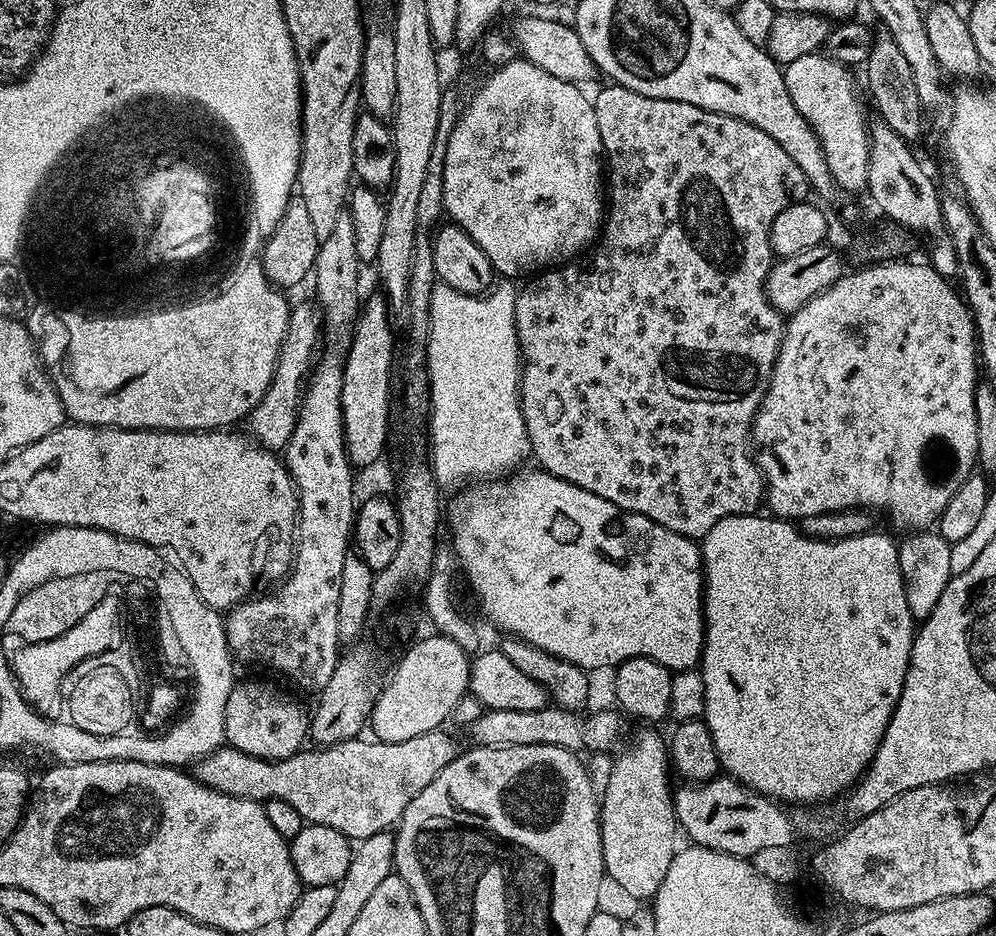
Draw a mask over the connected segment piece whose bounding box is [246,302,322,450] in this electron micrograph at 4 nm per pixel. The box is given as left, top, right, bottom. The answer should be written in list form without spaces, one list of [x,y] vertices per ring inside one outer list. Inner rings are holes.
[[[315,303],[300,304],[288,314],[286,334],[282,338],[282,346],[278,350],[276,373],[272,375],[270,386],[262,400],[254,406],[254,410],[246,418],[247,431],[251,439],[263,448],[282,450],[288,445],[290,434],[296,425],[296,415],[300,412],[300,397],[310,376],[318,345],[322,340],[322,313]]]

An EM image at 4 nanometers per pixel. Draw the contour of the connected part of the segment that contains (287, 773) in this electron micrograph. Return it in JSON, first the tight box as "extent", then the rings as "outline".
{"extent":[194,731,458,842],"outline":[[[444,731],[418,734],[418,738],[393,744],[357,738],[316,746],[311,749],[313,752],[301,750],[284,760],[263,760],[225,746],[197,760],[194,775],[227,796],[290,802],[307,823],[330,826],[349,841],[359,842],[370,838],[370,834],[389,831],[412,799],[426,790],[443,768],[450,766],[458,747],[455,738]]]}

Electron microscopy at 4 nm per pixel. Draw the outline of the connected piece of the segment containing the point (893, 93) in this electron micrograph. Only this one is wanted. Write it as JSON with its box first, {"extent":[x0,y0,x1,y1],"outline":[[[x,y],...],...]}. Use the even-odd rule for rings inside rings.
{"extent":[862,34,922,142],"outline":[[[887,34],[877,35],[872,41],[872,49],[868,55],[862,71],[868,79],[868,92],[872,95],[872,104],[883,123],[894,130],[902,139],[916,142],[920,136],[920,115],[922,109],[918,90],[914,86],[914,74],[910,71],[910,65],[906,58],[902,58],[902,50],[898,50],[898,42]]]}

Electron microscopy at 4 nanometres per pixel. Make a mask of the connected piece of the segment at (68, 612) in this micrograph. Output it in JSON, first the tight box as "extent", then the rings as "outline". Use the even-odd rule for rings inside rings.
{"extent":[7,569,117,644],"outline":[[[89,569],[89,571],[67,572],[64,576],[49,575],[43,580],[36,581],[36,585],[22,588],[17,600],[9,608],[7,631],[14,636],[21,636],[21,641],[33,644],[39,640],[58,638],[74,622],[86,618],[104,596],[113,591],[112,583],[117,583],[116,572],[109,569]]]}

